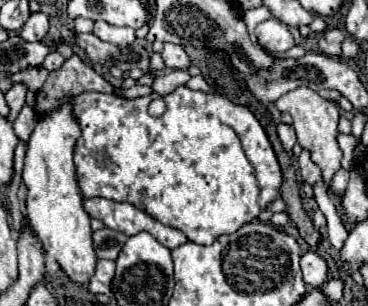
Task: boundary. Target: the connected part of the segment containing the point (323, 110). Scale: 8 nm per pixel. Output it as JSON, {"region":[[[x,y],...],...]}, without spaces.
{"region":[[[297,87],[297,89],[289,91],[287,95],[279,97],[275,101],[275,107],[279,111],[287,111],[293,117],[293,127],[297,131],[297,143],[311,151],[311,159],[323,171],[323,179],[331,181],[333,173],[337,169],[341,169],[341,155],[343,155],[337,145],[337,135],[339,135],[339,131],[337,131],[337,121],[339,121],[337,103],[319,97],[319,93],[313,91],[311,87]]]}

